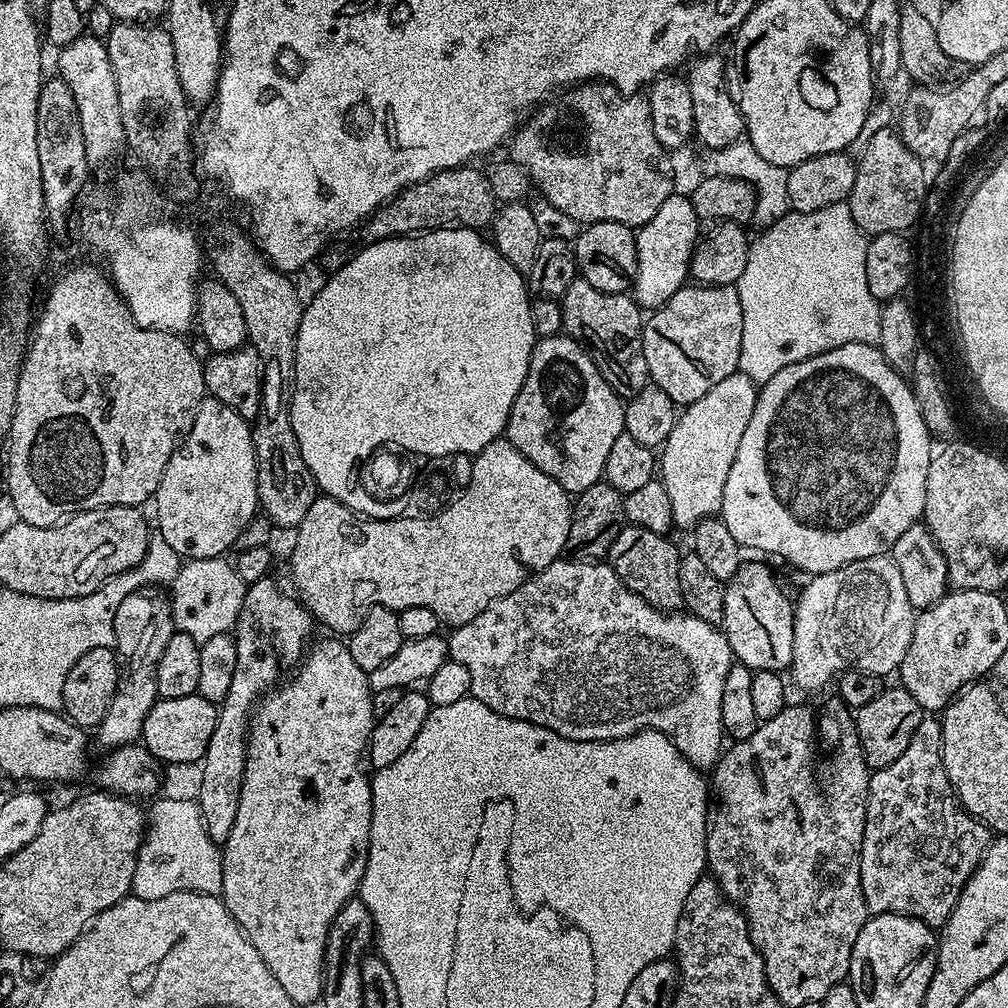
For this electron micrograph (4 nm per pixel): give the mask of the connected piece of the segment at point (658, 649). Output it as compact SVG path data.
M561 558L546 566L540 572L534 572L528 579L510 594L498 598L478 618L451 629L452 636L447 637L448 655L454 662L462 662L470 670L471 695L478 702L490 706L506 718L530 722L571 740L617 740L632 736L635 732L655 730L664 732L680 751L701 770L708 770L715 765L725 747L726 733L722 722L722 686L726 686L726 674L734 660L728 650L728 639L717 625L702 622L691 614L665 614L659 608L650 606L638 594L634 594L618 578L608 562L589 562L575 558Z

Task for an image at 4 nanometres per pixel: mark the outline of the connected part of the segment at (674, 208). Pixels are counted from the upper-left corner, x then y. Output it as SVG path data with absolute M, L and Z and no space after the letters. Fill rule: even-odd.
M674 194L658 206L658 214L636 232L638 266L634 281L634 299L641 309L655 310L663 306L679 288L685 287L690 276L692 254L701 239L702 222L696 216L687 195ZM685 279L685 280L684 280ZM636 288L636 292L635 292Z

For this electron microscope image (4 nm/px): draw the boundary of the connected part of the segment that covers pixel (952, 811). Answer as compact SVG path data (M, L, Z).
M926 718L914 730L906 750L890 766L877 768L868 782L868 809L862 838L860 873L862 894L872 916L884 912L920 920L933 930L943 929L958 902L965 882L980 865L990 843L990 830L960 805L942 758L942 723Z

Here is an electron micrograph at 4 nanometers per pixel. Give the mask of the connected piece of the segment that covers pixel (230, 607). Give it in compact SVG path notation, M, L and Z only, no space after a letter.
M223 557L214 559L188 560L181 565L173 580L172 618L175 629L190 634L201 644L218 633L231 631L241 610L246 595L246 586L235 567Z

